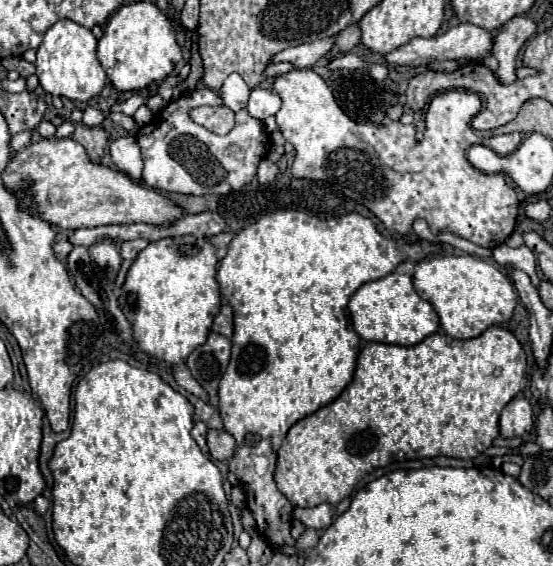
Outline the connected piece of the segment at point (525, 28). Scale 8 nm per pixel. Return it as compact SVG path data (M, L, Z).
M514 16L504 30L494 38L492 56L498 60L498 70L494 72L502 84L516 82L516 58L520 48L528 38L536 34L536 22L526 16Z

